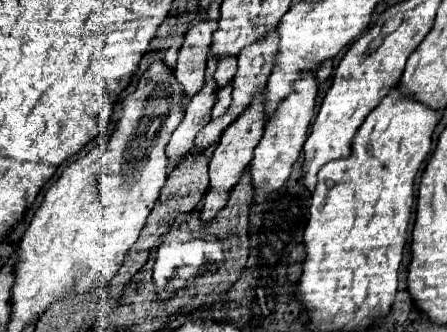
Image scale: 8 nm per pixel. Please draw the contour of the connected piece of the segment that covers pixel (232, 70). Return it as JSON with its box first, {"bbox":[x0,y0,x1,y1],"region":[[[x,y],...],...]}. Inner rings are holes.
{"bbox":[214,56,236,88],"region":[[[226,56],[226,58],[218,58],[218,68],[214,74],[214,80],[218,84],[218,88],[224,88],[232,82],[236,74],[236,58],[234,56]]]}

